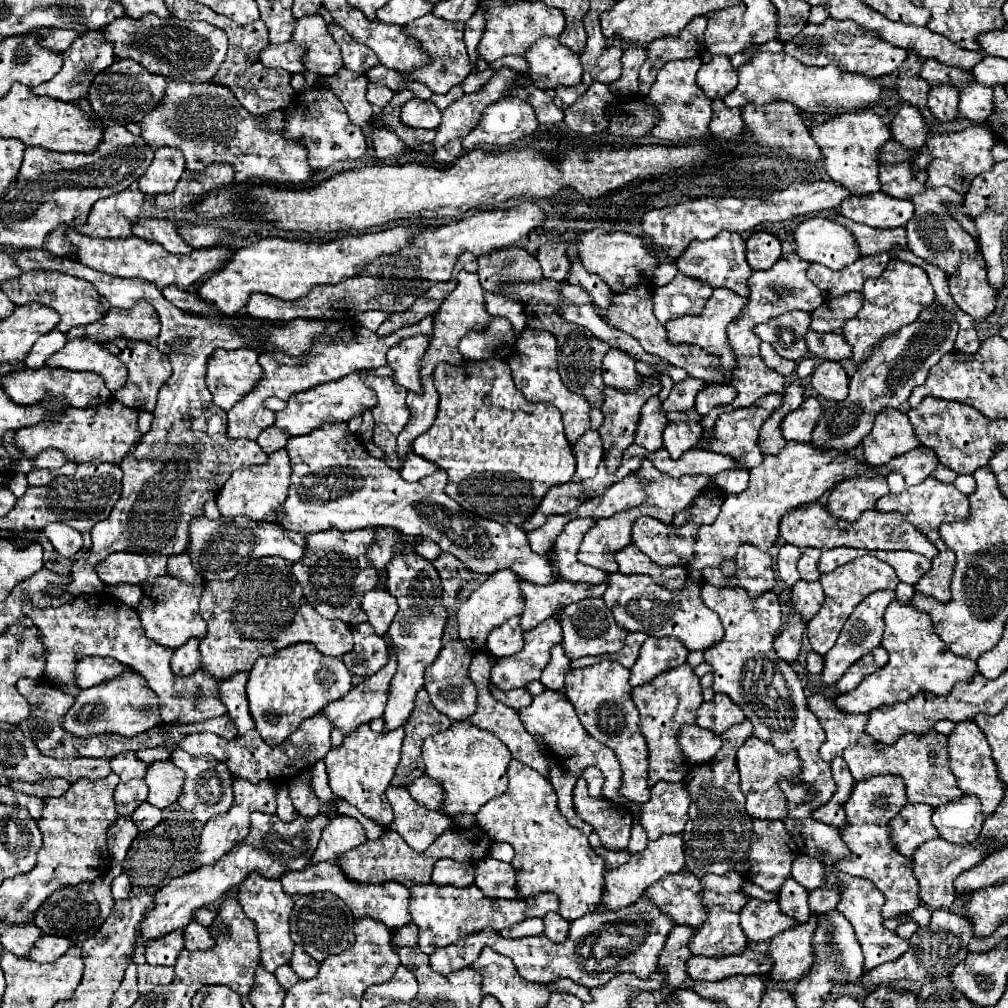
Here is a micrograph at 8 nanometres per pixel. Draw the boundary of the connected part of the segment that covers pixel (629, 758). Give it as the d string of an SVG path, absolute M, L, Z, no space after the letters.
M602 660L588 668L570 670L566 674L566 696L574 704L578 718L586 732L596 738L598 742L606 744L614 750L616 758L622 764L622 796L630 802L644 804L650 800L650 786L648 786L648 746L640 730L640 716L638 708L632 702L632 686L628 682L630 670L618 662Z

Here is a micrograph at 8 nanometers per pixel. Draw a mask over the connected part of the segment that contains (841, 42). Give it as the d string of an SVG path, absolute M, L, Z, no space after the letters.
M832 18L822 24L806 24L798 36L784 44L784 52L798 58L806 66L828 66L834 62L844 72L864 74L872 78L894 72L902 64L902 60L906 60L904 48L884 42L876 32L870 32L850 20L838 22Z

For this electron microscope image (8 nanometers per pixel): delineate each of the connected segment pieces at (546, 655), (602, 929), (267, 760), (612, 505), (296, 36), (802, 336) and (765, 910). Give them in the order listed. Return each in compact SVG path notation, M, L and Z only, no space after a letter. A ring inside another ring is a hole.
M548 618L524 632L524 648L508 658L500 658L492 668L492 684L502 691L524 688L526 682L539 680L550 662L552 646L562 642L562 628L556 618Z
M640 896L634 904L622 908L618 912L592 912L588 916L582 916L582 918L570 922L570 936L562 944L554 944L544 934L530 936L530 938L518 938L518 940L506 940L492 928L484 928L482 932L474 932L458 942L430 954L430 966L432 966L432 970L436 970L440 974L456 972L466 966L472 966L472 962L478 958L480 950L484 946L490 946L498 954L512 958L518 974L528 982L546 984L548 980L570 978L586 988L594 988L594 986L604 984L612 976L622 974L622 972L632 972L642 978L650 976L650 972L656 970L658 956L660 956L660 952L666 944L666 938L674 926L676 926L676 922L670 916L662 914L650 898ZM600 960L608 960L608 972L598 972Z
M318 712L316 716L302 722L298 730L280 746L268 746L256 730L250 730L234 740L226 740L210 732L196 732L182 738L178 742L178 748L188 752L190 756L212 756L214 760L224 762L234 778L244 778L252 784L258 784L260 780L278 780L278 778L292 780L302 772L310 770L318 760L322 760L330 752L332 748L330 732L332 732L332 722L322 712Z
M628 474L622 482L614 484L604 496L582 504L582 508L578 508L574 514L578 518L594 518L594 520L610 518L618 512L636 508L638 504L642 504L642 500L646 500L644 484L634 474Z
M320 14L302 16L296 20L292 40L308 46L306 54L306 70L322 76L334 74L342 68L342 56L338 44L334 44L332 36L326 32L326 22Z
M786 312L778 318L772 318L754 328L754 334L772 344L782 358L802 360L808 352L806 348L806 332L810 330L810 314L808 312Z
M752 898L750 904L746 904L746 910L740 912L740 926L750 942L768 942L776 934L798 924L780 912L778 902L760 902Z

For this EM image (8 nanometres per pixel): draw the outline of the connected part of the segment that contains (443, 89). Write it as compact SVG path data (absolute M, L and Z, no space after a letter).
M426 14L410 24L406 24L406 34L414 38L424 52L428 52L432 64L420 66L414 72L400 72L406 82L420 82L426 84L434 94L446 94L452 86L462 84L464 78L470 74L470 58L466 54L464 46L464 26L466 24L450 24L446 20L440 20L434 14Z

